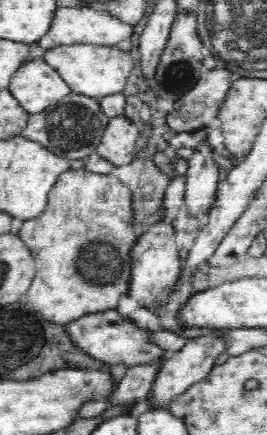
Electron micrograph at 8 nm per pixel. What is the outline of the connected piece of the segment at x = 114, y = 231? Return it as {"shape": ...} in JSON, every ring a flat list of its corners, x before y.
{"shape":[[85,167,80,169,69,169,65,173,61,173,58,181,54,184,54,188,48,196,48,203,45,210,36,216,25,220,22,224,18,235,22,241,31,249,35,259,35,276,33,282,26,292,25,302,29,303,33,310,38,311,47,321,61,324,63,326,70,322,77,321,85,314,103,313,105,310,115,310,119,306,119,300,123,294,127,295,130,287,131,276,131,259,130,250,138,240,133,234,133,228,127,228,131,222,131,202,132,192,129,192,131,186,127,185,120,173,112,173,109,175,97,174,87,171]]}

